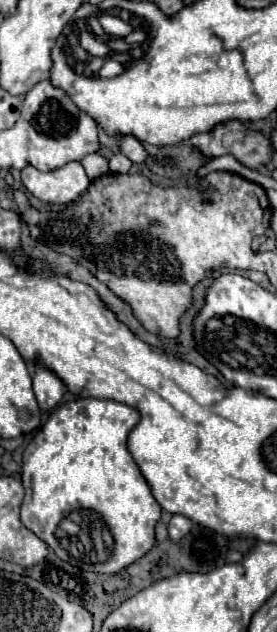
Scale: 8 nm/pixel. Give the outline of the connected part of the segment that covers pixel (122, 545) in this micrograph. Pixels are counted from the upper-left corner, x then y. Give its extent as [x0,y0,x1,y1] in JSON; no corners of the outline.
[23,399,161,573]

